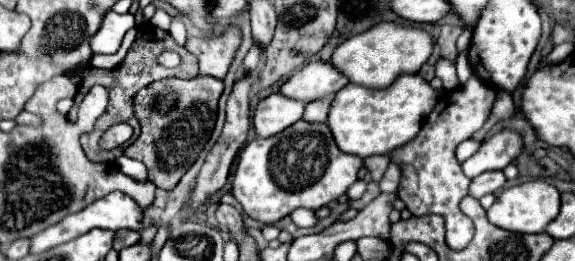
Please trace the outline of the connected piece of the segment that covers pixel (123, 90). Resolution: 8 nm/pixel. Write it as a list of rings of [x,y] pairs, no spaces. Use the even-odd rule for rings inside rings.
[[[144,25],[144,27],[140,29],[136,41],[132,43],[130,51],[126,53],[124,61],[122,61],[118,67],[114,67],[114,69],[110,69],[110,71],[108,71],[108,69],[98,69],[98,67],[88,67],[88,69],[84,69],[82,81],[80,81],[80,87],[78,87],[78,93],[76,93],[76,97],[74,97],[74,105],[72,105],[70,113],[68,113],[68,121],[70,121],[70,123],[76,123],[78,103],[84,99],[84,95],[88,93],[88,89],[90,89],[92,85],[104,85],[104,87],[108,89],[108,93],[110,93],[106,113],[100,117],[100,123],[96,123],[94,133],[90,133],[90,137],[82,137],[82,145],[84,145],[86,155],[88,155],[92,161],[114,163],[114,161],[124,153],[126,145],[116,147],[116,149],[112,149],[112,151],[102,151],[102,149],[96,145],[96,141],[98,141],[98,139],[102,137],[102,133],[104,133],[108,127],[112,127],[114,123],[128,123],[128,125],[132,125],[132,127],[134,127],[134,139],[140,135],[140,123],[138,123],[138,119],[136,119],[136,115],[134,115],[134,95],[136,95],[142,87],[148,87],[152,81],[158,81],[158,79],[166,79],[166,77],[192,79],[192,77],[196,77],[196,75],[198,75],[196,57],[194,57],[192,53],[188,53],[188,49],[178,47],[178,45],[174,43],[174,39],[170,37],[170,33],[166,33],[166,31],[162,31],[162,29],[156,31],[154,27],[150,27],[150,25],[146,27],[146,25]],[[162,51],[176,51],[176,53],[182,57],[180,65],[174,67],[174,69],[166,69],[166,67],[158,65],[156,57],[158,57]]]

